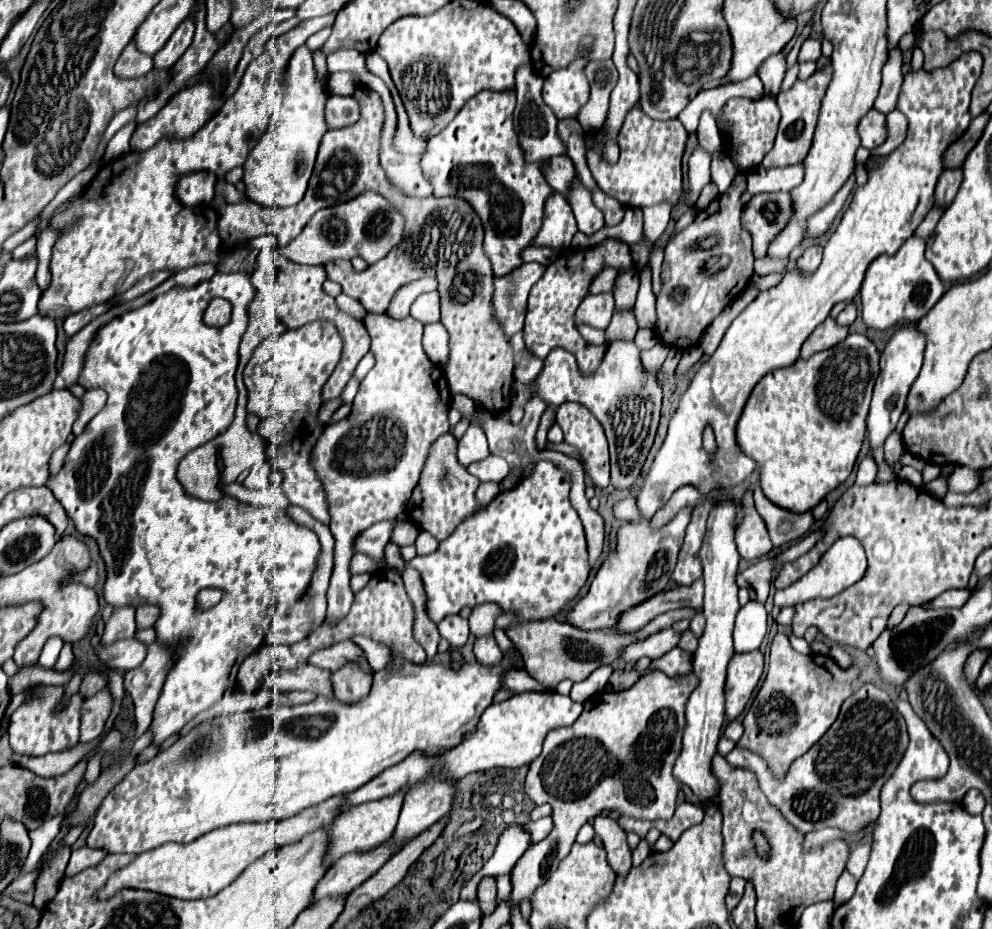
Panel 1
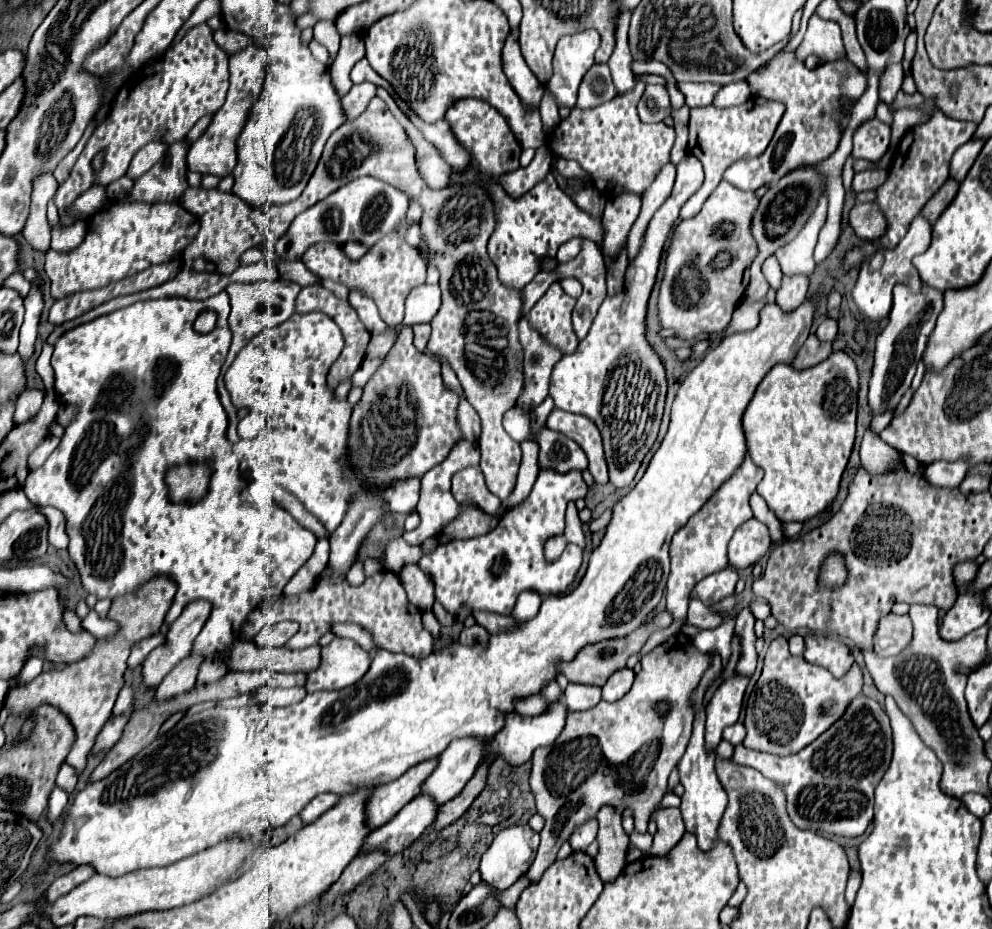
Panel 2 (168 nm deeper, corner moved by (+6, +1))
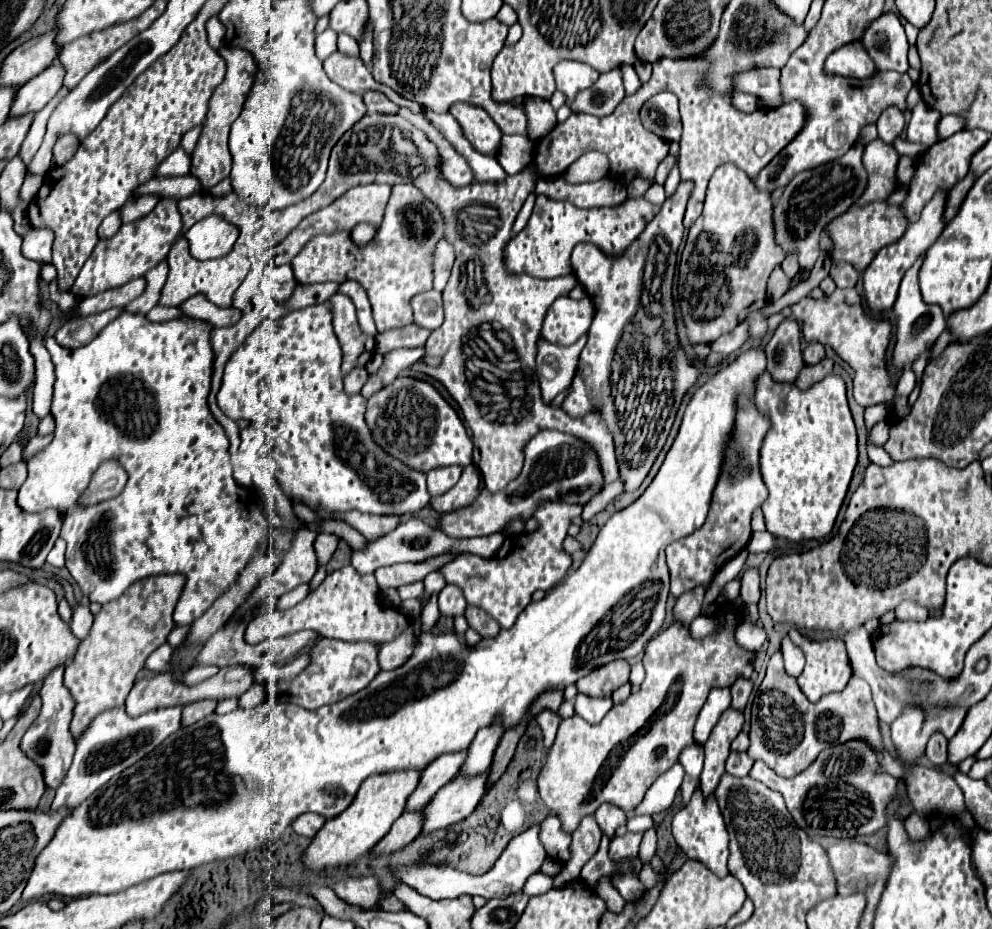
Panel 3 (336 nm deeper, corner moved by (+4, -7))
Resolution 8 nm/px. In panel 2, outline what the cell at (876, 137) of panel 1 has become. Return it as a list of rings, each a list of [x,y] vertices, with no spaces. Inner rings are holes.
[[[872,118],[860,124],[854,132],[854,158],[866,158],[866,160],[880,160],[890,144],[890,126]]]

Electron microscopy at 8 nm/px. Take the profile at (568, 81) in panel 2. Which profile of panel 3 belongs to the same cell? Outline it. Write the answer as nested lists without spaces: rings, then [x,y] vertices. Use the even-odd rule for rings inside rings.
[[[564,60],[554,68],[554,76],[556,76],[558,90],[566,94],[566,104],[572,104],[574,96],[584,88],[590,88],[598,80],[600,74],[588,64]]]

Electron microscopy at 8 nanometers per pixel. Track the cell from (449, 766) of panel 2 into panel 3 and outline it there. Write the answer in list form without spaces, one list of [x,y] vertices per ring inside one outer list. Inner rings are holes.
[[[496,716],[492,726],[478,730],[474,742],[470,744],[468,758],[466,758],[464,766],[460,768],[460,774],[464,772],[468,776],[476,776],[476,774],[488,770],[494,750],[496,750],[496,744],[500,742],[502,734],[504,734],[504,724],[500,724],[500,716]]]

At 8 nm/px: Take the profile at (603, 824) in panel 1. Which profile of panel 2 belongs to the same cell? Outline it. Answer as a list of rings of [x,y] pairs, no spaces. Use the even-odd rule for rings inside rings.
[[[602,806],[598,812],[598,854],[594,858],[596,870],[604,882],[612,882],[614,876],[626,866],[626,854],[630,838],[622,830],[622,816],[612,806]]]

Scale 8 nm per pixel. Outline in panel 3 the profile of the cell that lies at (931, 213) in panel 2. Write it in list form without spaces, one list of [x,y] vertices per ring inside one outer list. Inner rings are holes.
[[[968,172],[968,174],[966,174],[966,178],[964,178],[964,180],[960,180],[960,182],[958,182],[950,192],[948,192],[948,202],[946,202],[944,222],[950,222],[950,220],[956,216],[956,212],[960,210],[960,206],[962,206],[964,198],[966,198],[966,194],[968,194],[968,190],[972,188],[974,180],[976,180],[976,176],[972,176],[972,172]]]

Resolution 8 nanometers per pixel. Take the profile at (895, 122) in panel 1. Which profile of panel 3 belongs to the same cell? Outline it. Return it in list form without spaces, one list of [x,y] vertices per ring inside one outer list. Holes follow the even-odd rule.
[[[942,116],[938,124],[938,134],[942,138],[950,138],[952,134],[964,130],[964,118],[962,116]]]

